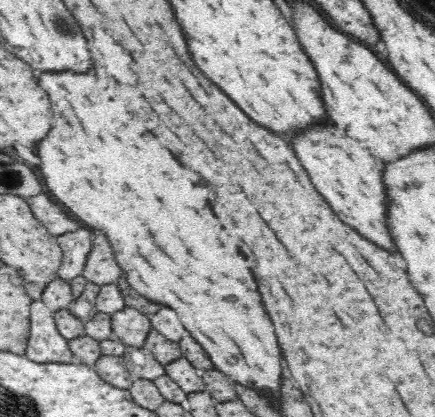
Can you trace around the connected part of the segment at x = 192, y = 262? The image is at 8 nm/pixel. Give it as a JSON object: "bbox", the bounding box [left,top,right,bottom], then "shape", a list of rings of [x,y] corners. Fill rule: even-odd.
{"bbox":[37,72,283,390],"shape":[[[93,72],[39,74],[39,86],[49,94],[53,114],[49,134],[37,144],[37,156],[41,160],[39,172],[49,194],[87,226],[107,232],[115,258],[131,288],[153,302],[179,310],[183,326],[199,344],[203,344],[214,368],[245,387],[271,390],[271,386],[279,382],[283,370],[277,350],[279,344],[271,318],[267,318],[267,312],[263,310],[247,258],[243,258],[235,244],[231,246],[231,236],[213,214],[205,188],[191,182],[189,176],[195,174],[183,168],[173,152],[163,148],[159,138],[149,130],[151,118],[147,118],[147,114],[133,114],[131,118],[129,102],[107,96],[103,84],[105,78],[109,76],[103,74],[103,78],[95,78]]]}

